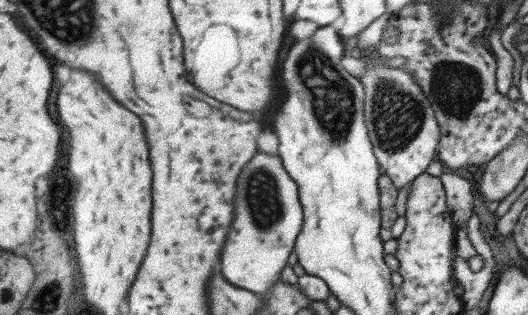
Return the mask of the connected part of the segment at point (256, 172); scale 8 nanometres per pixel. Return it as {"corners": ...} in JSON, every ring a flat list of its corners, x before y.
{"corners":[[260,150,243,167,236,189,236,217,228,239,225,239,220,269,232,285,258,295,268,294,276,287,304,229,299,183,292,179,280,155,269,155]]}

